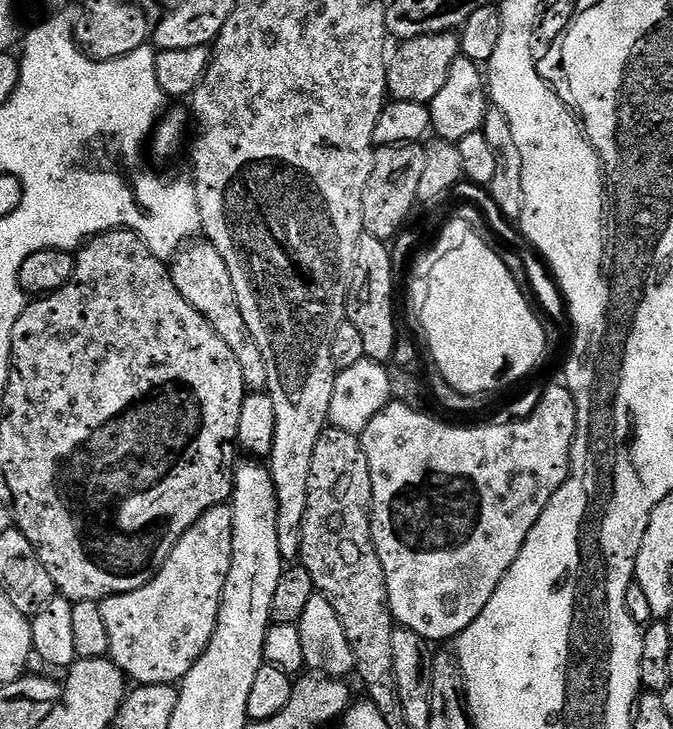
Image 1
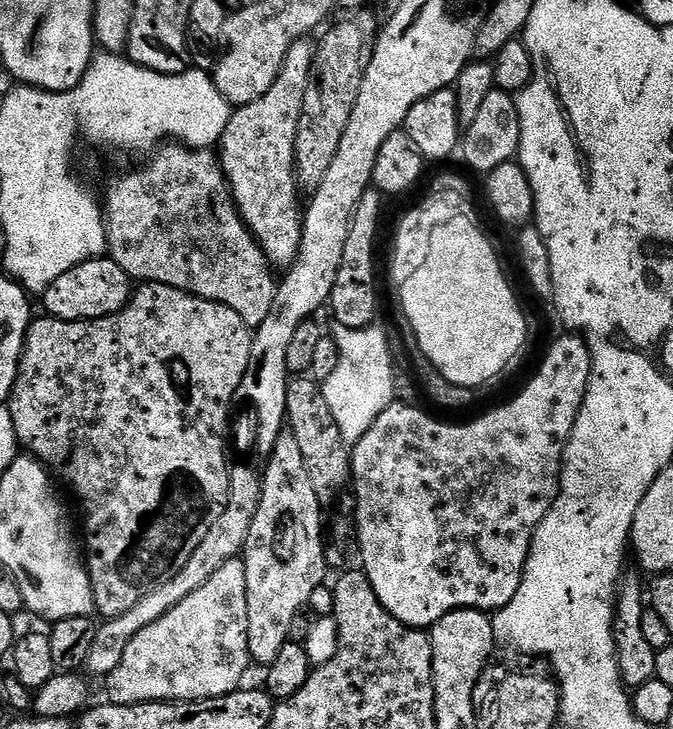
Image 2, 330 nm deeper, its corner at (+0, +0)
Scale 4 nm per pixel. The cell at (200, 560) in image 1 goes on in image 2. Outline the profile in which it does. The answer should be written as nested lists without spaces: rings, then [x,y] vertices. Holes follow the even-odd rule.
[[[243,559],[227,560],[202,586],[182,598],[174,610],[166,610],[152,626],[140,631],[126,646],[118,670],[106,678],[107,699],[114,704],[151,704],[153,702],[195,702],[213,700],[237,691],[248,672],[248,631],[250,630],[250,606],[246,602],[246,566]]]

